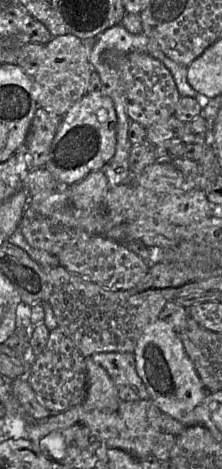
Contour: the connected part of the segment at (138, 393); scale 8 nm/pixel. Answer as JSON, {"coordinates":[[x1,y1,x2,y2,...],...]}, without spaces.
{"coordinates":[[102,352,93,354,91,358,107,371,121,401,151,399,137,374,133,353]]}

